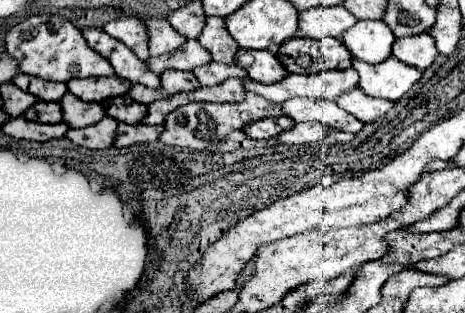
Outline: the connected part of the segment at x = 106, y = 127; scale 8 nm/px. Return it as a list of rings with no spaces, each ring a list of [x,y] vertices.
[[[103,116],[97,124],[93,126],[85,126],[79,130],[69,130],[65,134],[67,140],[71,140],[77,146],[83,148],[91,148],[91,150],[105,150],[113,144],[117,132],[117,120],[113,120],[111,116]]]

